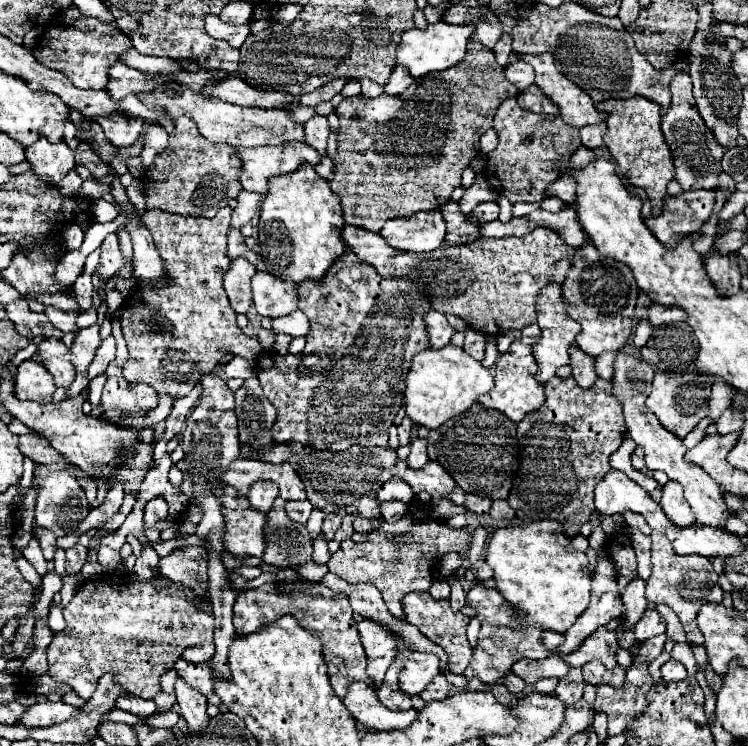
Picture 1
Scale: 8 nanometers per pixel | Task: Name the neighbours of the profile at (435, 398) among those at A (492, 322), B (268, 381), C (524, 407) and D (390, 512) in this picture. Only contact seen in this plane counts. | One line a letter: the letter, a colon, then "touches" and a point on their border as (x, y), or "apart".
A: apart
B: touches (407, 375)
C: touches (491, 389)
D: apart

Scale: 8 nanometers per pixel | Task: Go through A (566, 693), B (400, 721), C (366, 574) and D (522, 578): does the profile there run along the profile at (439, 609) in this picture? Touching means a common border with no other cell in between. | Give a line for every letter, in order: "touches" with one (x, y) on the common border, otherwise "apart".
A: apart
B: apart
C: touches (406, 596)
D: apart

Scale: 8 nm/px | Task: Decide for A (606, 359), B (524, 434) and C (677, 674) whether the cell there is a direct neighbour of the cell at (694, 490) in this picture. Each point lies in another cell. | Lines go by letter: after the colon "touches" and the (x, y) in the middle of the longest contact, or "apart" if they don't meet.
A: touches (614, 366)
B: touches (621, 406)
C: apart

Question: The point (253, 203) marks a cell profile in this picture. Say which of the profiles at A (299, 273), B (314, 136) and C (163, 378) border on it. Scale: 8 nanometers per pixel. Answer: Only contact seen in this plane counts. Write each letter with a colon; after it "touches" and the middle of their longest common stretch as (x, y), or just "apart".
A: touches (260, 204)
B: apart
C: touches (231, 218)

